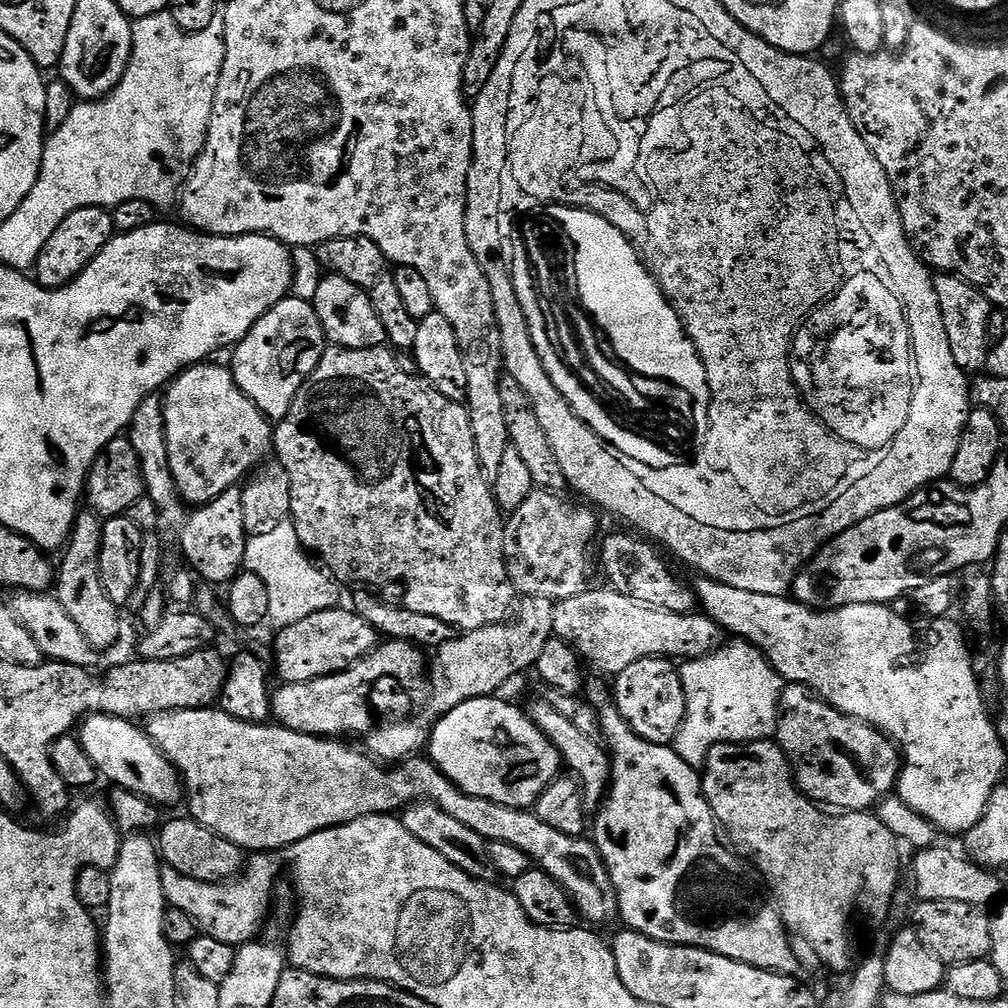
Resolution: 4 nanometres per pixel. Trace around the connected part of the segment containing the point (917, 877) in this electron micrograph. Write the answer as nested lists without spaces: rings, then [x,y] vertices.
[[[940,847],[921,848],[913,855],[916,857],[912,860],[912,880],[916,883],[917,901],[966,902],[975,908],[984,908],[988,904],[995,905],[1001,899],[1000,880],[996,877],[999,875],[995,871],[981,868],[959,851],[951,852]]]

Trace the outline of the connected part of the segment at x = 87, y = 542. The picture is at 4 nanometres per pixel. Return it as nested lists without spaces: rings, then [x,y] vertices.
[[[80,510],[76,513],[76,521],[72,533],[68,535],[68,543],[62,549],[60,564],[55,569],[54,595],[61,606],[70,614],[70,619],[82,630],[86,642],[97,650],[112,648],[120,640],[121,609],[102,590],[102,574],[100,573],[100,555],[102,554],[102,534],[104,520],[91,510]]]

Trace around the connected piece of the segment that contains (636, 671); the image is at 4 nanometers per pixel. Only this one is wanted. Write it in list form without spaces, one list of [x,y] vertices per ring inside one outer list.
[[[655,656],[626,666],[626,670],[622,670],[622,674],[618,674],[614,678],[614,699],[616,709],[620,711],[622,718],[626,718],[626,722],[630,726],[630,730],[634,730],[634,734],[638,734],[646,742],[655,744],[671,745],[675,741],[686,714],[686,696],[682,690],[680,669],[671,659]]]

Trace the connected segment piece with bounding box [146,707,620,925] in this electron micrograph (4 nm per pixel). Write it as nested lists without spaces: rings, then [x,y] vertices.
[[[211,707],[159,712],[147,721],[146,731],[148,737],[160,748],[160,753],[176,765],[184,785],[186,804],[188,800],[188,808],[192,811],[189,812],[191,819],[199,820],[202,826],[214,834],[234,842],[249,853],[276,854],[302,842],[302,838],[310,838],[310,834],[349,824],[363,816],[396,814],[409,804],[425,800],[446,810],[450,818],[463,822],[483,840],[510,842],[510,846],[518,846],[522,854],[532,859],[535,867],[550,874],[554,882],[568,891],[577,913],[583,919],[585,916],[589,925],[608,924],[612,919],[617,919],[620,904],[616,900],[616,888],[602,862],[600,851],[591,839],[562,834],[546,826],[546,822],[537,818],[535,811],[502,806],[486,798],[474,798],[454,786],[454,782],[450,782],[450,778],[446,778],[446,774],[442,774],[442,770],[438,770],[438,766],[423,755],[417,754],[401,760],[395,766],[381,766],[363,751],[360,753],[347,748],[339,739],[307,736],[279,726],[268,727],[267,723],[247,724],[244,720],[235,720],[230,718],[230,714]]]

